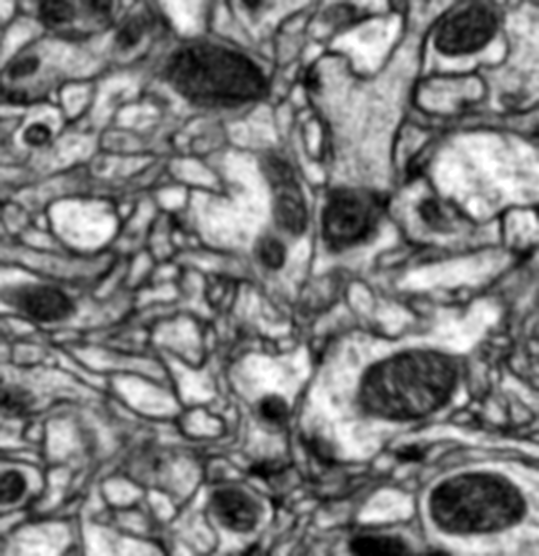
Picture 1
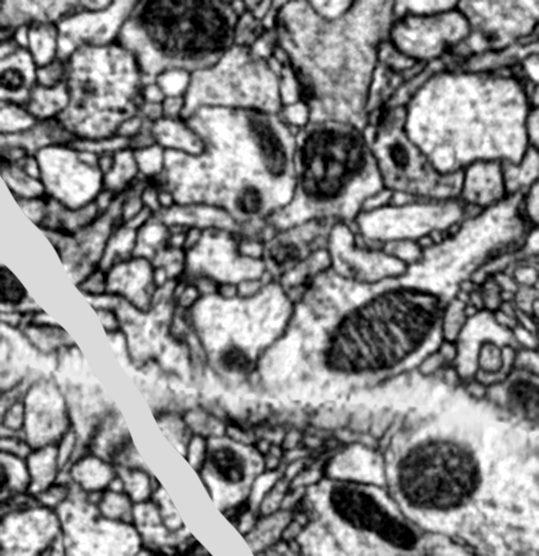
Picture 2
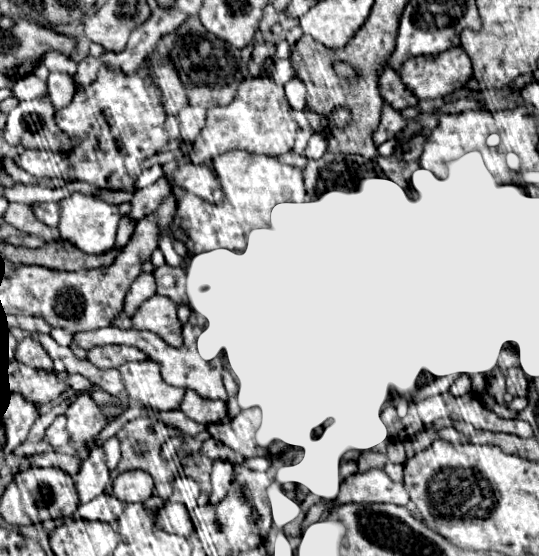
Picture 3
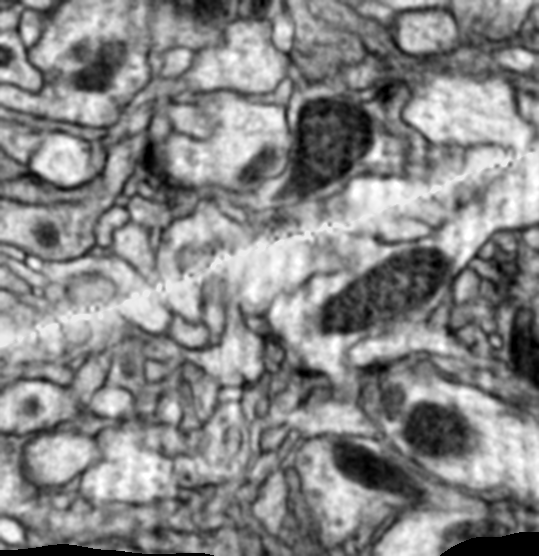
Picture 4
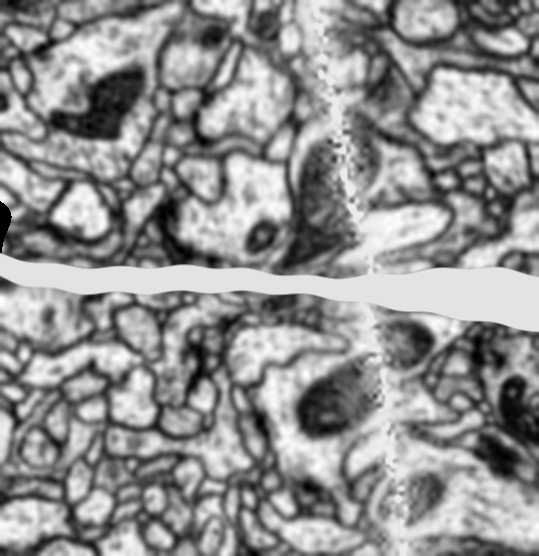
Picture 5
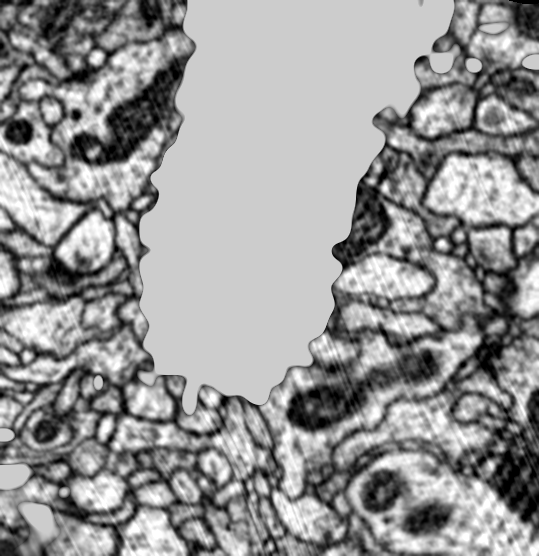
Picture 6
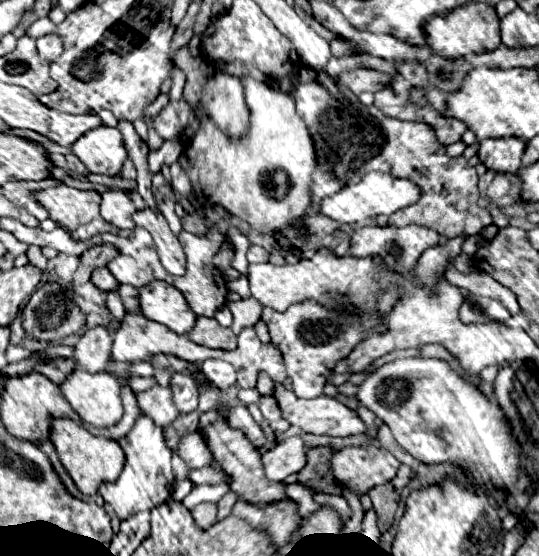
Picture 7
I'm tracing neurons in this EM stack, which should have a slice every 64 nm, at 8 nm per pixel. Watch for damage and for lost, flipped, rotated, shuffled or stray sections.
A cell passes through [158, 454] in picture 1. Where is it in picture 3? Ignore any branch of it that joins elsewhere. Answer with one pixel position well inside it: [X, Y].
[198, 466]

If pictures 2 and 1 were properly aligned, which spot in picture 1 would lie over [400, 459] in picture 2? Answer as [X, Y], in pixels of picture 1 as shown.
[431, 492]

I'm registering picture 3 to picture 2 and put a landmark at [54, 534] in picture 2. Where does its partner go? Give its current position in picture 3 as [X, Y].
[103, 550]

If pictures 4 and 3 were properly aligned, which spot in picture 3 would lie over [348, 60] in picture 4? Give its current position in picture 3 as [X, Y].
[364, 114]

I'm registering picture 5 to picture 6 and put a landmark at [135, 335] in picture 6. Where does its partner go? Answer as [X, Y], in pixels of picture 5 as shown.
[132, 339]

